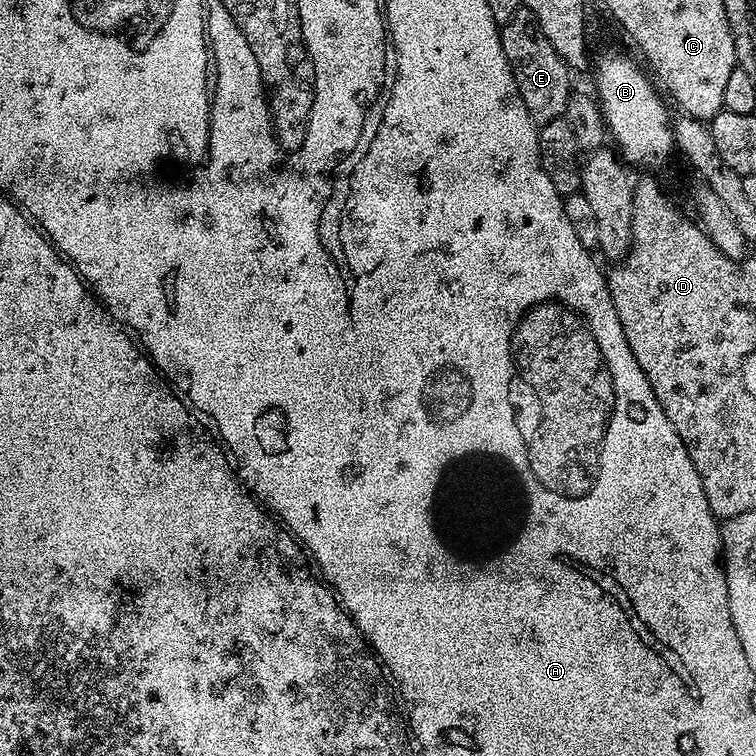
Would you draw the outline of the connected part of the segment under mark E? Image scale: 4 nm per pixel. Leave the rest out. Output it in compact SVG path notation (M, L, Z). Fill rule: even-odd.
M521 6L507 22L500 25L500 41L506 62L510 62L518 94L522 94L522 102L526 102L526 110L533 122L539 126L561 119L568 105L568 97L574 92L572 80L568 77L570 69L558 50L550 46L529 8Z

